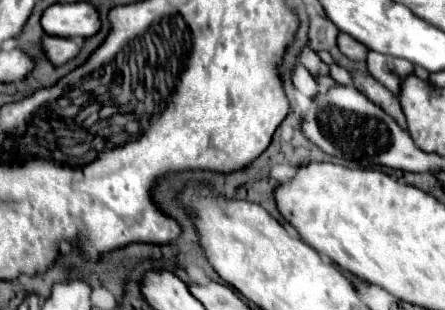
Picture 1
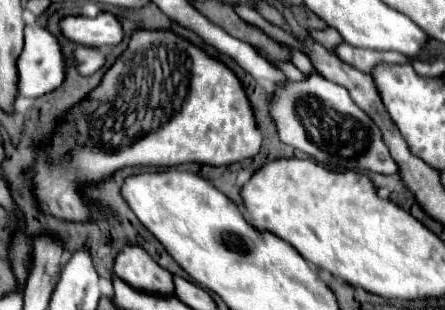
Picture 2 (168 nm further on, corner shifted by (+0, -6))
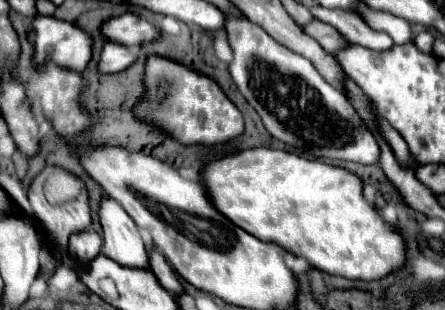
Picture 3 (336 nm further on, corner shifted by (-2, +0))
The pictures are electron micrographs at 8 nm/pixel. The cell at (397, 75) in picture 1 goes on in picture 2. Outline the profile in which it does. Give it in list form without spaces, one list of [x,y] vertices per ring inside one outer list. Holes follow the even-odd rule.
[[[340,44],[336,50],[334,50],[334,54],[342,60],[342,62],[346,62],[346,64],[350,64],[350,66],[354,66],[354,68],[358,68],[360,72],[364,72],[364,74],[372,74],[372,70],[376,68],[376,66],[380,66],[380,64],[406,64],[408,62],[408,58],[406,56],[402,56],[400,52],[370,52],[370,50],[362,50],[362,48],[354,48],[354,46],[350,46],[350,44]]]

